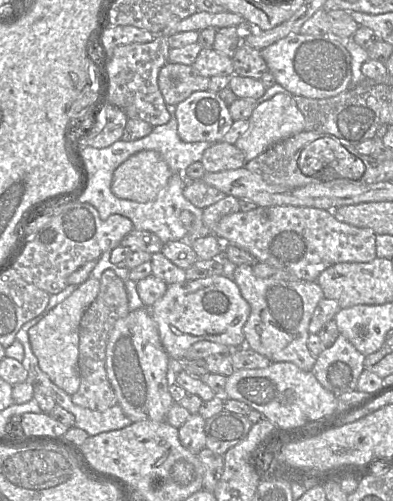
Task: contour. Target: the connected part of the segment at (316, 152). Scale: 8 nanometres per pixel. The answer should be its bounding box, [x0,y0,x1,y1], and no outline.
[298,138,365,181]

